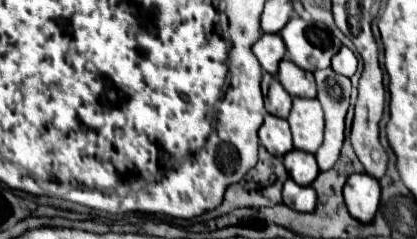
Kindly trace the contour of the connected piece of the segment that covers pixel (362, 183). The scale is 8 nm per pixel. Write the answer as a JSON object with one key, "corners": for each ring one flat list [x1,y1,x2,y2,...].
{"corners":[[352,174,344,186,344,200,356,220,370,222,380,204,378,180,368,174]]}

